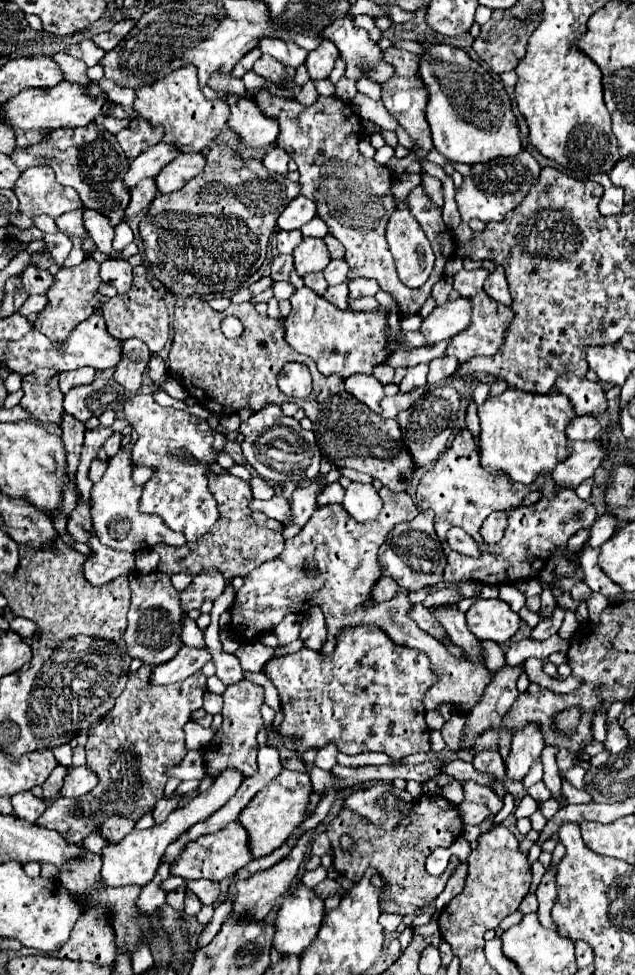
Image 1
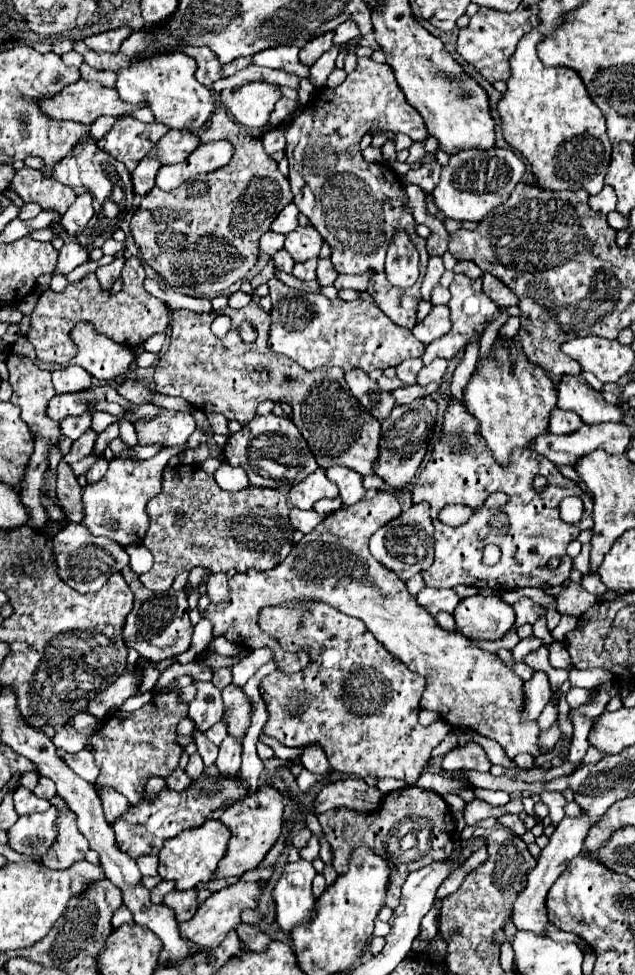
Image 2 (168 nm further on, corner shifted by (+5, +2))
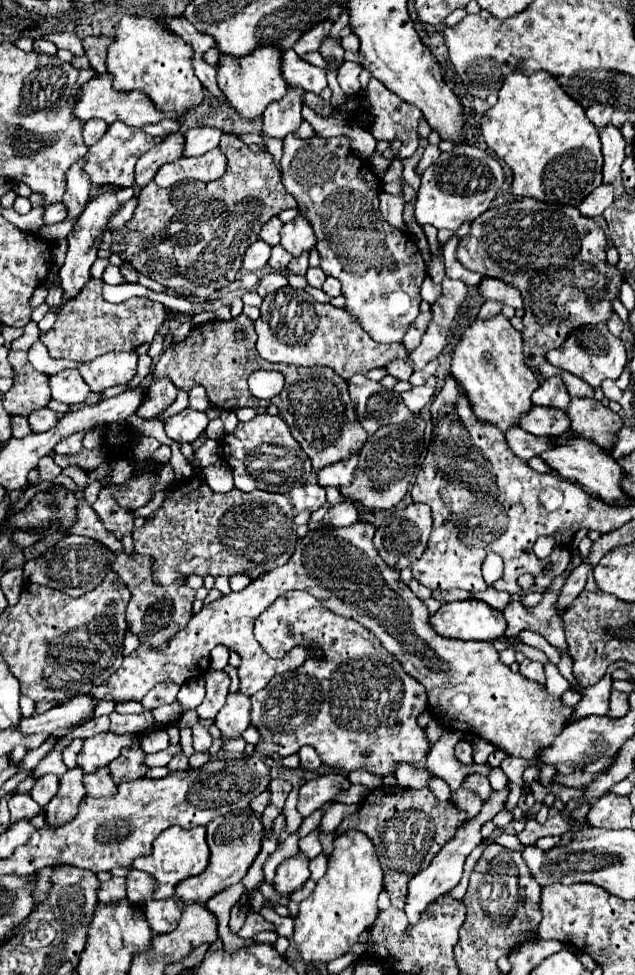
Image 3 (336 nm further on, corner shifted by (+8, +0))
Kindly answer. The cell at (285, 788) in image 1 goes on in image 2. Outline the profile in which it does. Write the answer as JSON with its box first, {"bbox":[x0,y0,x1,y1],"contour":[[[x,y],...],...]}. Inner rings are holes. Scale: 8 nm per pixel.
{"bbox":[217,786,283,878],"contour":[[[273,786],[259,788],[253,796],[247,796],[233,806],[229,806],[221,814],[221,822],[229,828],[231,840],[227,844],[227,852],[223,862],[217,866],[217,878],[241,878],[247,870],[257,868],[271,846],[277,842],[283,826],[283,796]]]}

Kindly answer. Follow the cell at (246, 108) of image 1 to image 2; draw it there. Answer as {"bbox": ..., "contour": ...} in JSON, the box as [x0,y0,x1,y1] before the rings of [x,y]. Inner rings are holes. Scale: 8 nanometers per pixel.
{"bbox":[221,82,281,128],"contour":[[[249,82],[233,90],[221,92],[223,106],[249,128],[265,128],[275,102],[281,98],[281,90],[267,82]]]}

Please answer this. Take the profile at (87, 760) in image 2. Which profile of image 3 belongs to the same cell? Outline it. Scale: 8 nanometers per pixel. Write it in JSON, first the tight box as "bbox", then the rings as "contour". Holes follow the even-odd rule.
{"bbox":[76,734,134,774],"contour":[[[96,734],[84,740],[82,750],[76,756],[76,766],[82,768],[82,774],[92,774],[96,768],[108,766],[124,746],[130,746],[134,740],[132,734]]]}

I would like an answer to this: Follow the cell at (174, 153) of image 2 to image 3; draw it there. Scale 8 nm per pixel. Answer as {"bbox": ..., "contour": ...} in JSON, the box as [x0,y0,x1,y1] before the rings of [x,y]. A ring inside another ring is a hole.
{"bbox":[184,126,222,156],"contour":[[[196,126],[184,132],[184,156],[202,156],[210,148],[216,148],[220,142],[222,130]]]}

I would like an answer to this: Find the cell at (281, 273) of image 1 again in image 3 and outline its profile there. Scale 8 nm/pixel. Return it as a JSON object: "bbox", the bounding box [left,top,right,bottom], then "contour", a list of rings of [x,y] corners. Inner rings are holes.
{"bbox":[268,244,292,272],"contour":[[[278,244],[278,246],[272,248],[272,256],[270,256],[270,260],[268,260],[268,266],[282,272],[282,270],[286,270],[286,266],[288,266],[290,260],[292,260],[292,254],[286,252],[286,250]]]}

